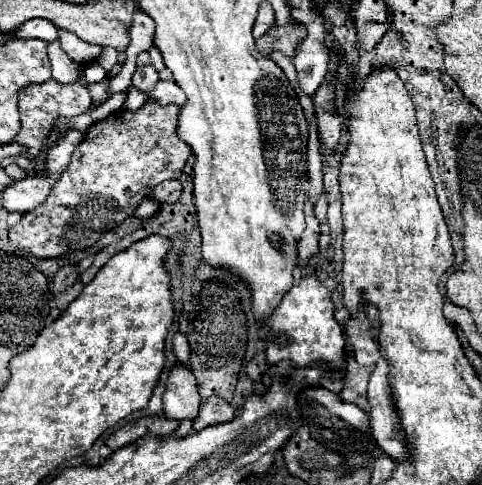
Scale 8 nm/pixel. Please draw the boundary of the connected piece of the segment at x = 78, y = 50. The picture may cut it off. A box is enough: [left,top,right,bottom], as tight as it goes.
[60,31,100,63]

